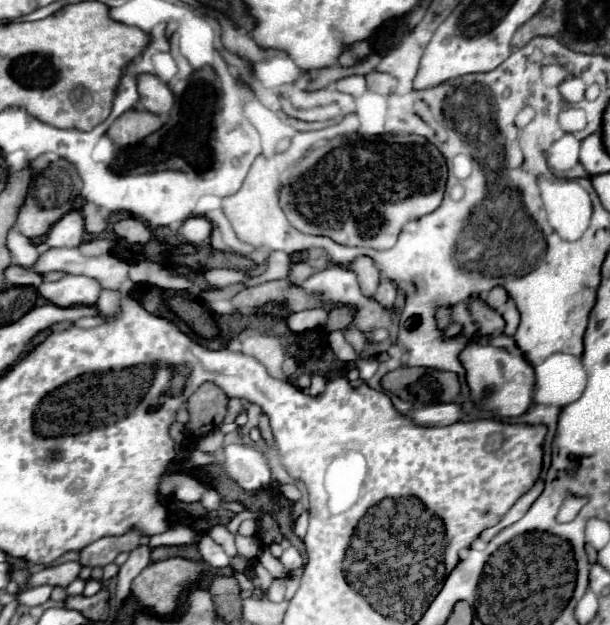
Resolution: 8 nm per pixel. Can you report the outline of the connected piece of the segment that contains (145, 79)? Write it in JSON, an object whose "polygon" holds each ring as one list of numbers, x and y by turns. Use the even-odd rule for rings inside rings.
{"polygon":[[142,74,138,78,138,92,140,92,140,104,144,110,152,114,168,114,174,106,174,94,170,92,168,84,158,80,156,76]]}

